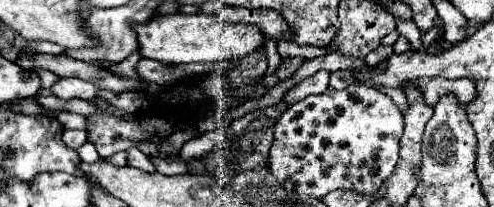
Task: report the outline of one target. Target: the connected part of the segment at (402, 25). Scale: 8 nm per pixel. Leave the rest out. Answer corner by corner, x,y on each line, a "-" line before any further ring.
396,18
397,31
400,35
403,35
410,42
414,50
422,49
421,36
422,33
418,30
418,27
413,20
403,21
400,18

